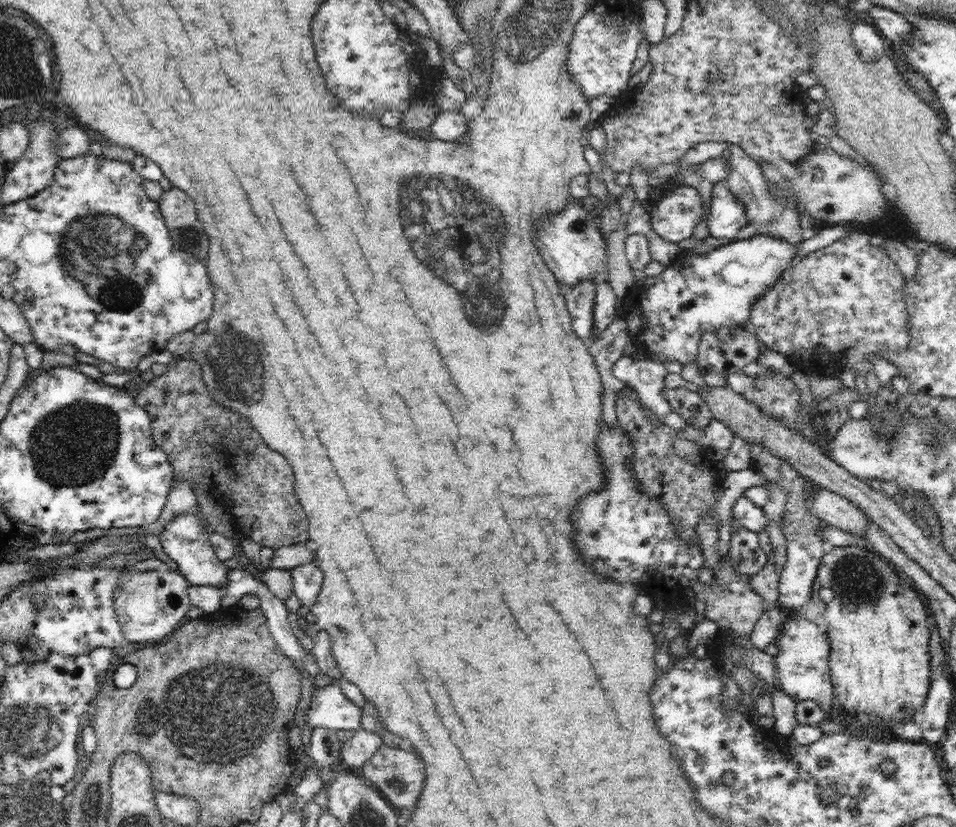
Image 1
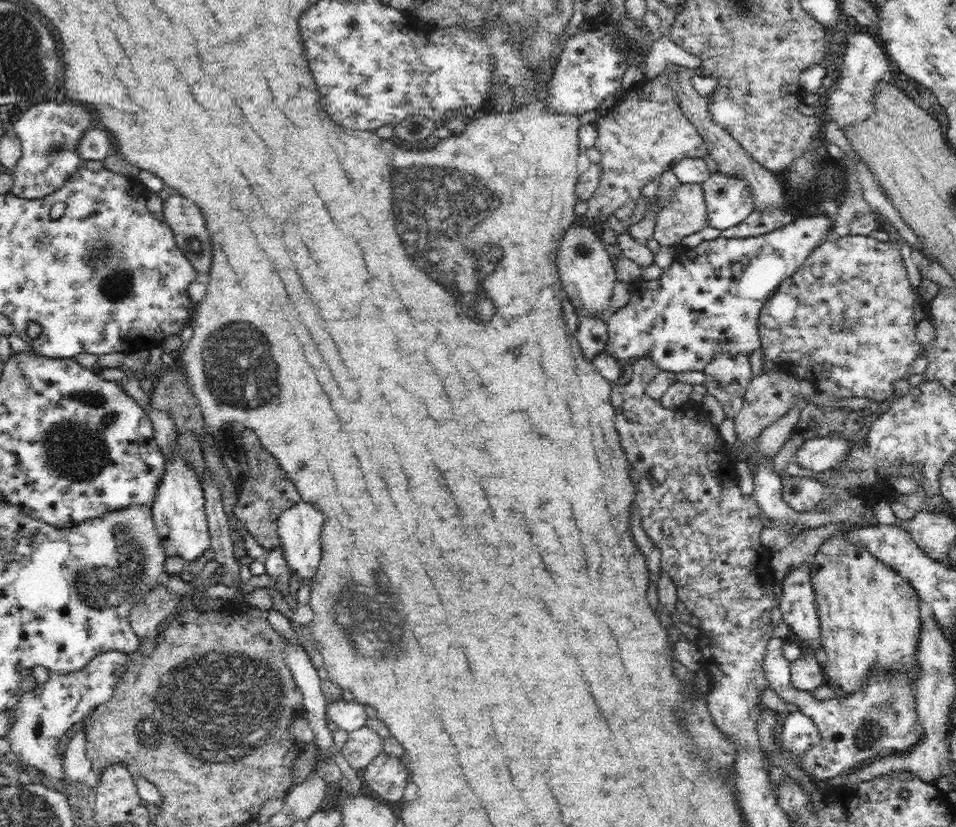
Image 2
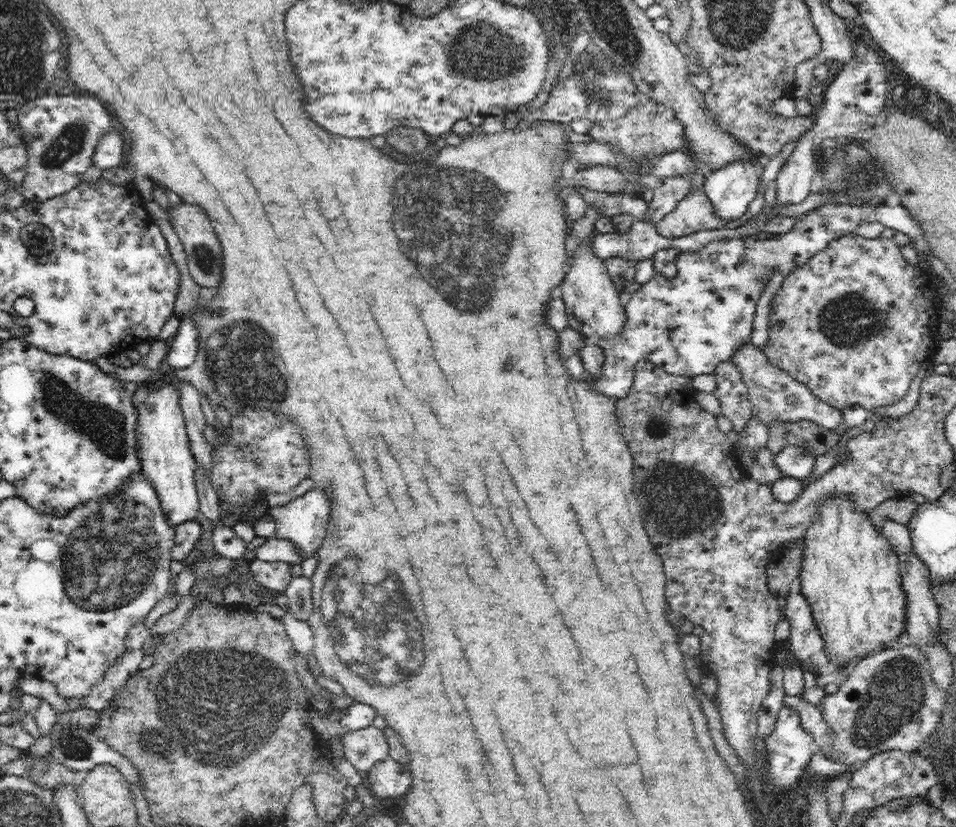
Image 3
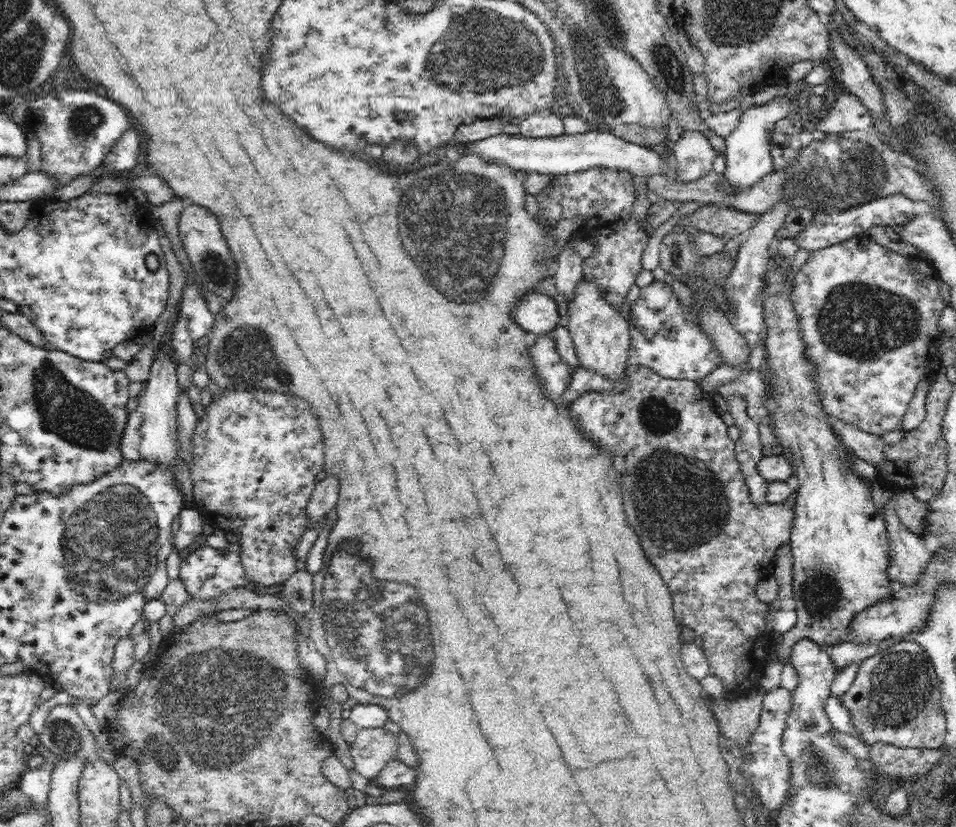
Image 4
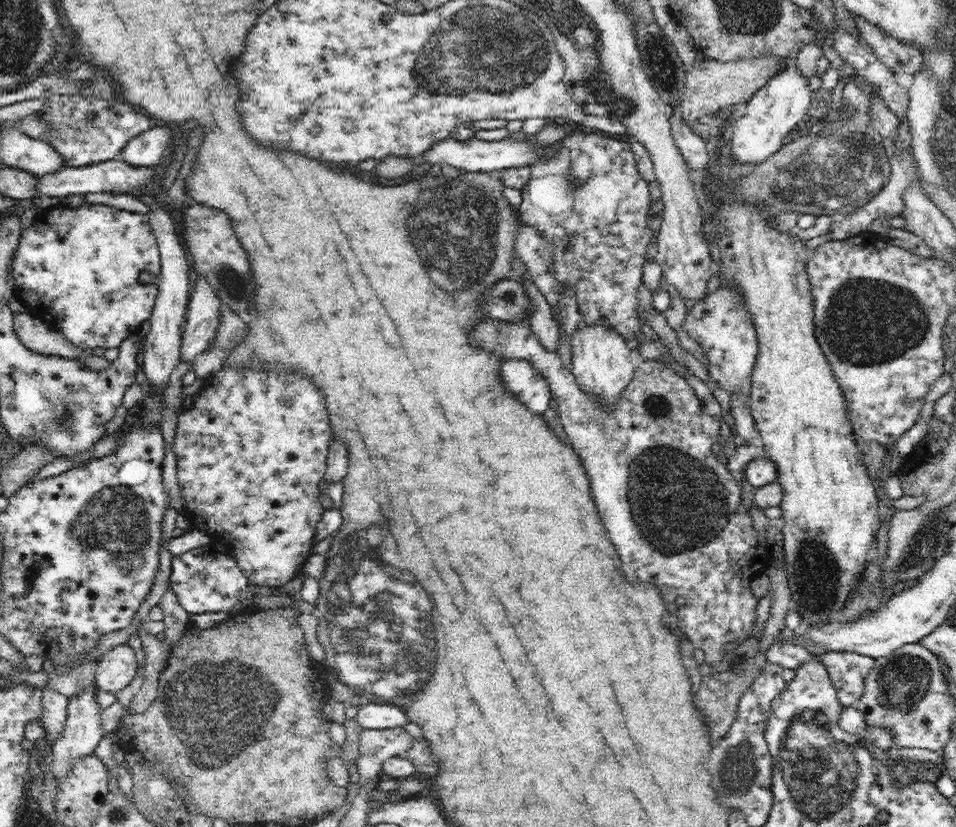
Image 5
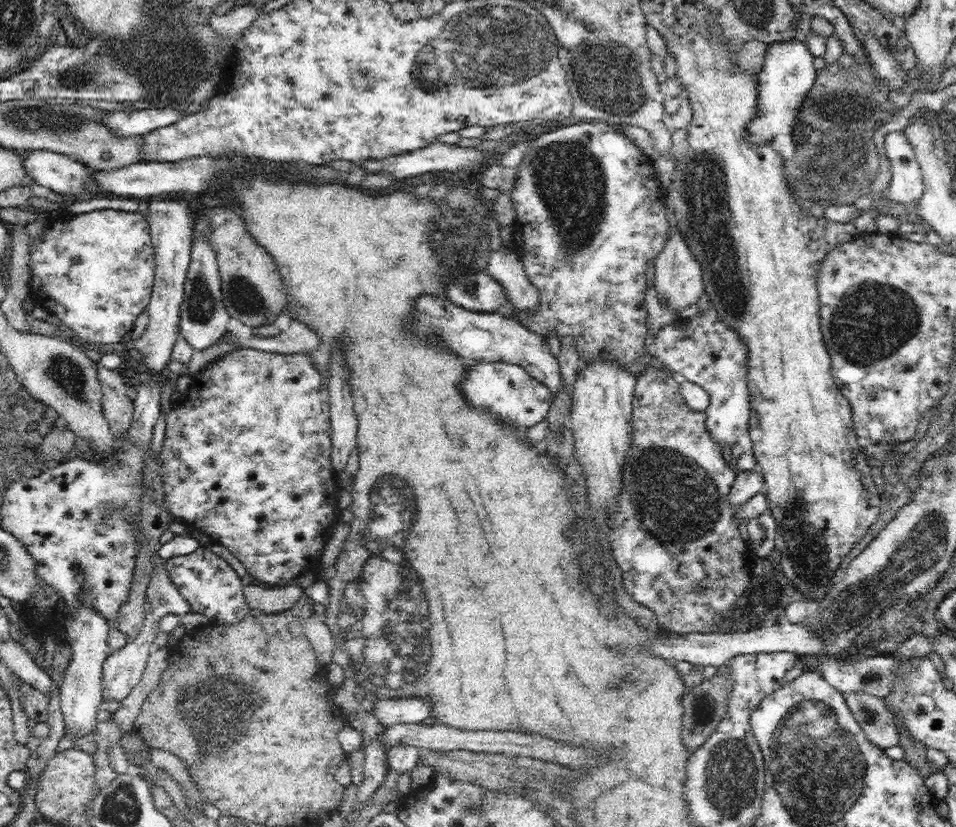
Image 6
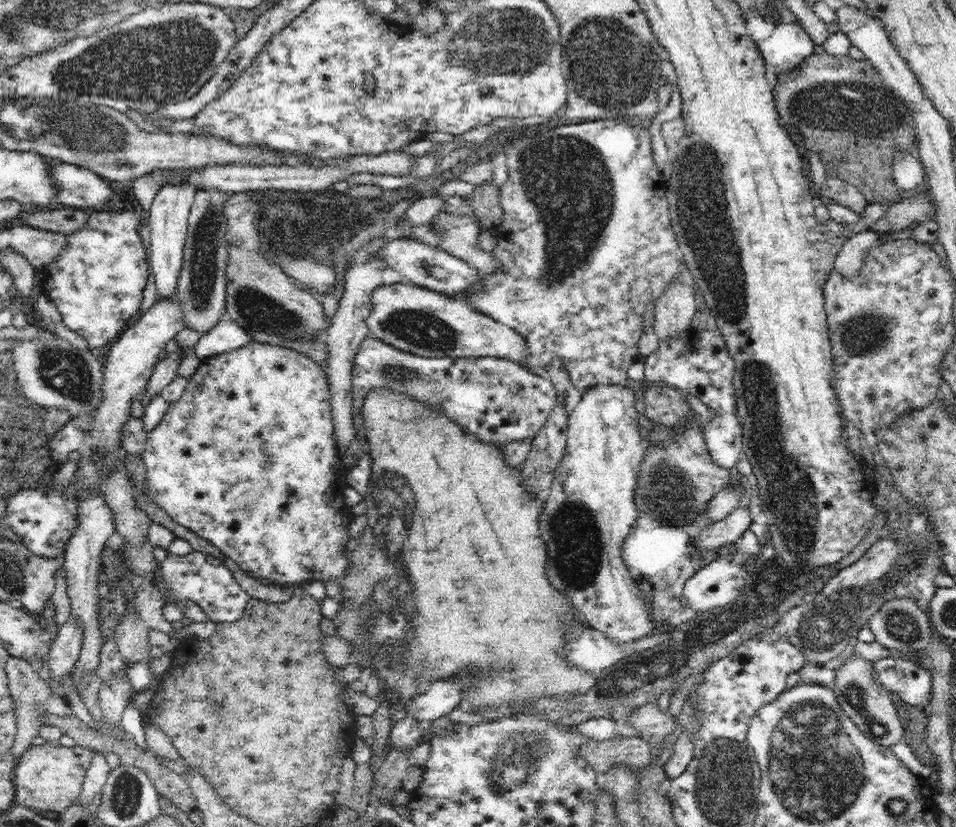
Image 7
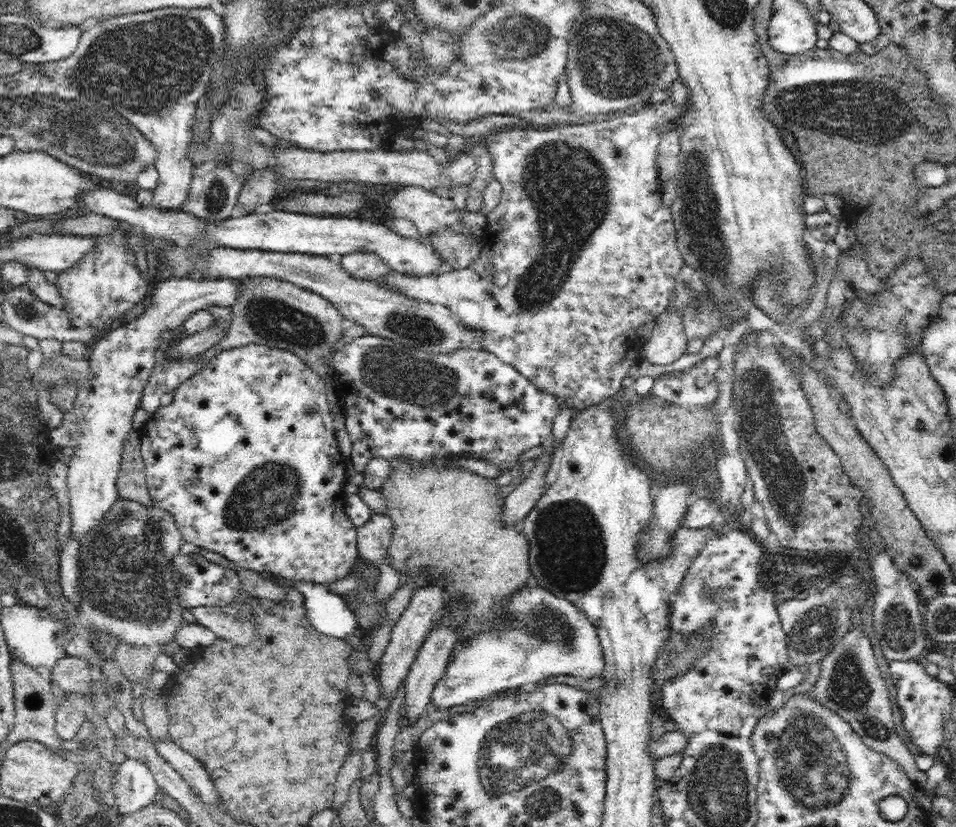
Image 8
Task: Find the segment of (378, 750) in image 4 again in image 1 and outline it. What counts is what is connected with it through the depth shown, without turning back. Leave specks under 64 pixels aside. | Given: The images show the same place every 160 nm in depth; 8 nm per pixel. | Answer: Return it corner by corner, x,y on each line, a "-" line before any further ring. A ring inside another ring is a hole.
364,730
358,731
351,739
342,743
340,748
343,766
362,768
363,764
378,750
381,740
378,735

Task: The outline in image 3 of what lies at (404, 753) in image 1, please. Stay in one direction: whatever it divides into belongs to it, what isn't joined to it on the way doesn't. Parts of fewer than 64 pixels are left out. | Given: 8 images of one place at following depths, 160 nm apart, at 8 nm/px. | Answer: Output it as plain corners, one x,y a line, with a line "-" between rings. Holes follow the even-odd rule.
388,756
374,762
363,774
365,784
377,799
400,798
410,788
410,771
407,765
399,763

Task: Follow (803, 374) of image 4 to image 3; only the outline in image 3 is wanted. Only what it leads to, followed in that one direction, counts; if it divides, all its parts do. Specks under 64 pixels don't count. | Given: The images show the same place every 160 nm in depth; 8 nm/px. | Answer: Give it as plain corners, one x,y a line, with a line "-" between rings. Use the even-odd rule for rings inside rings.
831,498
821,506
821,517
805,534
800,585
812,605
829,662
851,671
863,658
900,642
908,632
909,602
902,562
866,515
850,508
846,498

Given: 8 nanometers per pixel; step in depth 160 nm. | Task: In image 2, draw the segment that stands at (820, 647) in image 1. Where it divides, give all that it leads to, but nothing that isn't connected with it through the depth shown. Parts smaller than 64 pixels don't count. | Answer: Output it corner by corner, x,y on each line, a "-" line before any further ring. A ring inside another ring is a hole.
801,638
797,641
797,644
802,655
800,658
796,658
794,662
788,662
791,681
797,689
812,693
816,688
828,684
823,665
816,658
818,646
807,640
801,640

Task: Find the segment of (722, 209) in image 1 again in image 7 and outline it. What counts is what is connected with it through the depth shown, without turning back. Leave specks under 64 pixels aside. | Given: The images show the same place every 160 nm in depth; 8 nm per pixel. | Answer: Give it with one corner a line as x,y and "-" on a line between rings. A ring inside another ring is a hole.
800,21
775,24
770,37
758,43
758,49
768,64
776,68
776,72
792,72
796,64
802,65
813,53
814,43
810,35
802,28

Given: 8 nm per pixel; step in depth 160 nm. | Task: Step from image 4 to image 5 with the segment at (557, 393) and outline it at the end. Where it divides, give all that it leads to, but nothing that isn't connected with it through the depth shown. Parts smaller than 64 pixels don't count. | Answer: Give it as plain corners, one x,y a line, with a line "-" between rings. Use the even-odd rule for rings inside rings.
510,357
504,364
504,380
506,386
518,394
528,408
536,413
544,413
553,397
548,375
532,359

